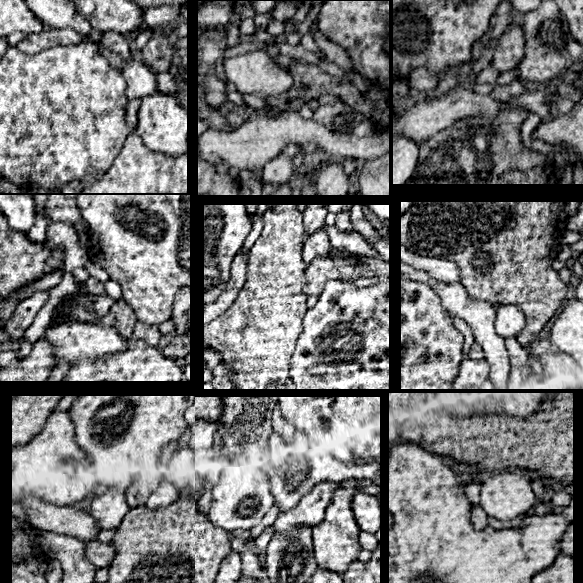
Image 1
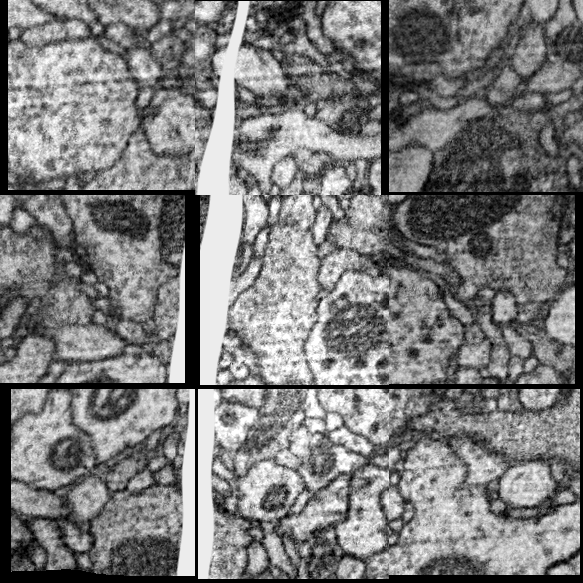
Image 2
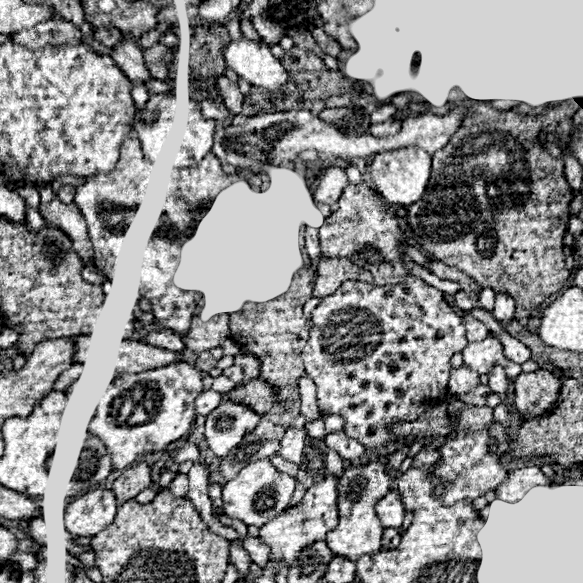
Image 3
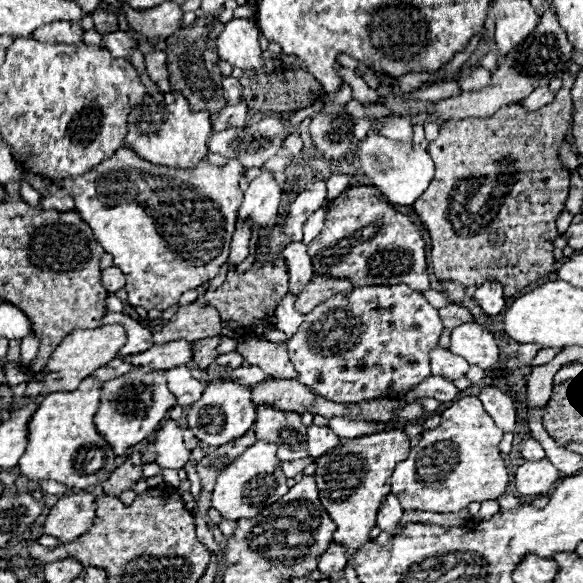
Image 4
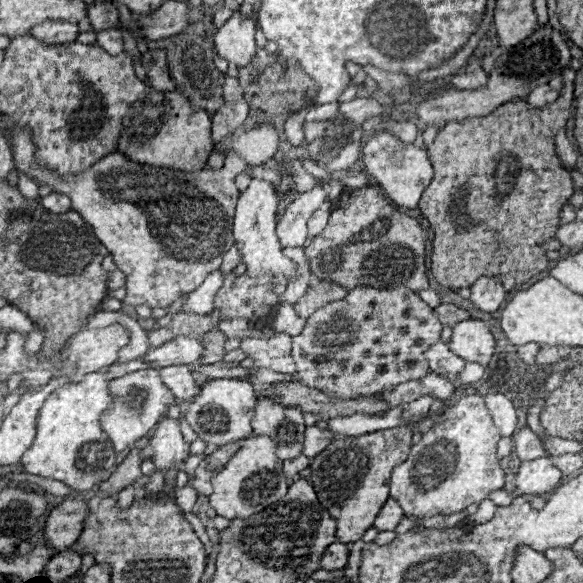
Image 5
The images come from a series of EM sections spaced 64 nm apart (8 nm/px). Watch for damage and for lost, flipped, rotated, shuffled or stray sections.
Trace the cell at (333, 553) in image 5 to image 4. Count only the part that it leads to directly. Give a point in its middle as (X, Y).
(336, 559)

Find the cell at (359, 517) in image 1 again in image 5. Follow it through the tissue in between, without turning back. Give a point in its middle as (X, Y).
(391, 514)

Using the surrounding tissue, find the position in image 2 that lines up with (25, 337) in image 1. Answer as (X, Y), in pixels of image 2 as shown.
(13, 336)

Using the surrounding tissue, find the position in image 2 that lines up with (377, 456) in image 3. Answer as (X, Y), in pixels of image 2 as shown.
(383, 451)

